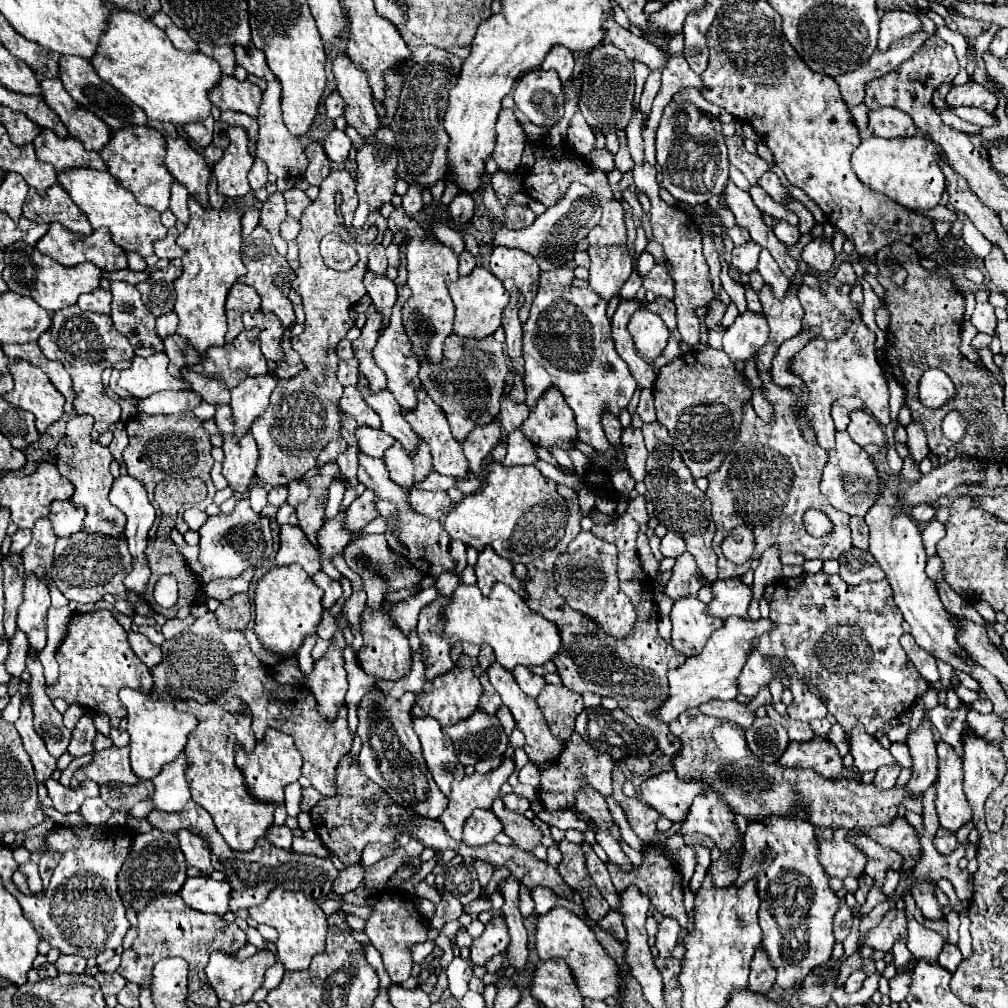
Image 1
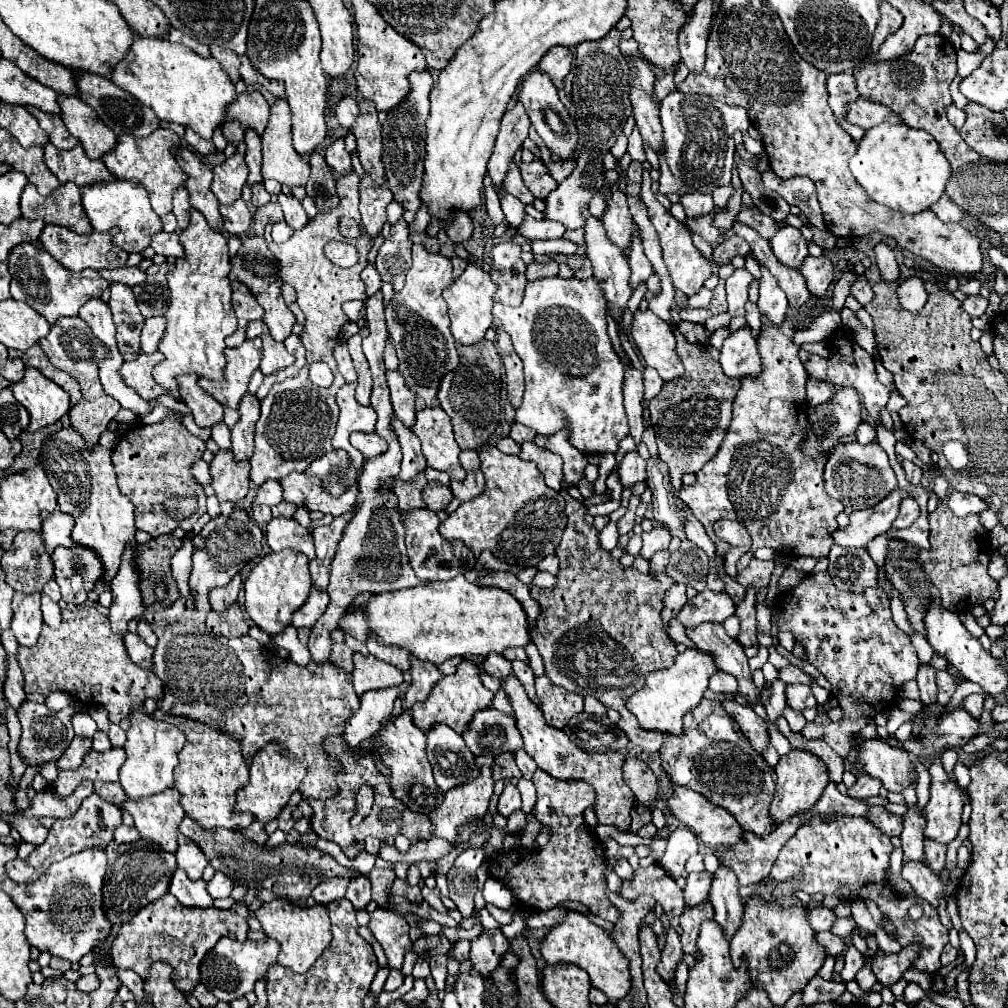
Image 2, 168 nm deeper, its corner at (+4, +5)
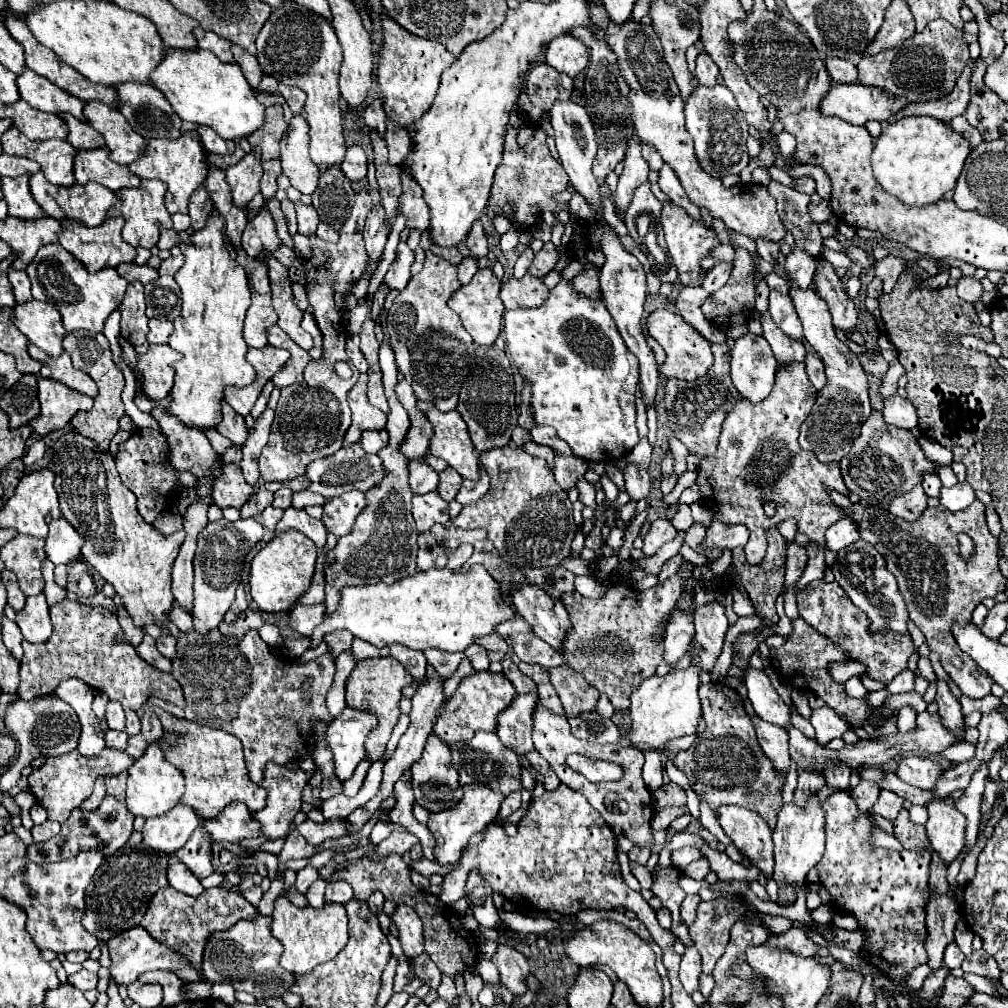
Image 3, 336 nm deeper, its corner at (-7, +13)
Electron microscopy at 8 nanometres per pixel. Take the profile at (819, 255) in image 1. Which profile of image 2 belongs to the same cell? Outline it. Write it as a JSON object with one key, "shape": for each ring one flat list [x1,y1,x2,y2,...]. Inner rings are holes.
{"shape":[[807,257,807,261,803,263,801,275,807,281,809,291,817,297,823,299,827,295,827,289,831,287,833,279,835,279,835,267,827,257]]}

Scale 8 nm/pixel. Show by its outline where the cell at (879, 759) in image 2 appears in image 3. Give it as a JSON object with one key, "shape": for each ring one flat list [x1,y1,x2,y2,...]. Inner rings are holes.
{"shape":[[910,755,900,761,896,775,904,783,914,785,918,789,934,789,936,779,942,775,942,765,932,757]]}

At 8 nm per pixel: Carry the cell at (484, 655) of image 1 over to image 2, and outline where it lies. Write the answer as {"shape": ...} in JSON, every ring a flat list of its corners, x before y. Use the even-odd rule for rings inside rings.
{"shape":[[489,653,483,661,483,671,489,673,489,675,495,675,499,679,507,679,513,675,513,669,511,669,511,661,507,661,503,655,499,653]]}

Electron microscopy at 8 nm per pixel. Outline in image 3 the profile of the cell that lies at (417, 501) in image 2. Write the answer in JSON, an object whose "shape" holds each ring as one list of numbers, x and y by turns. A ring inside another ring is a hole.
{"shape":[[438,491,424,493,424,495,414,495,412,505,414,505,414,509,412,509,414,521,416,521,420,533,428,531,434,523,446,525,450,521,448,503,438,495]]}

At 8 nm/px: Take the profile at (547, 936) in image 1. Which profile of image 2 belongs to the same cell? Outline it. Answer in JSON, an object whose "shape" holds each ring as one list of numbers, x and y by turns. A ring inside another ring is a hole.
{"shape":[[571,911,557,927,553,927,541,943,541,955,549,965,573,963,585,969,591,977,591,985,601,989,609,999,623,999,631,991,629,959,621,953,611,935,597,927,595,923,591,923,591,919,585,917,583,913]]}

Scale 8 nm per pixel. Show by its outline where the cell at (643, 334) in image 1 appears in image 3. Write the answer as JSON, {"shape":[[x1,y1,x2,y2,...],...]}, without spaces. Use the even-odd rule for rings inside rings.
{"shape":[[656,309,654,313,648,315,646,327,648,327,650,337,654,337,660,343,660,347,666,351,666,361,660,367,662,375,694,381,694,379,702,377,708,371,708,367,712,365,710,343,692,325,688,325,680,315,674,315,668,309]]}

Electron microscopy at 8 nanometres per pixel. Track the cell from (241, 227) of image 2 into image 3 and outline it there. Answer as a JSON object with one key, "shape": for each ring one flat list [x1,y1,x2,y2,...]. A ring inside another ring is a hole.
{"shape":[[260,209,254,213,254,217,248,221,244,235,242,235,242,249,246,255,256,257,260,251,276,249,280,245,272,215,268,209]]}

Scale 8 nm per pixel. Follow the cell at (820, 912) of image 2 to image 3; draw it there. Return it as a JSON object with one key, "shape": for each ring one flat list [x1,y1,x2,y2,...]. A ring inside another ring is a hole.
{"shape":[[820,905,818,909,812,911,812,919,814,919,814,921,820,921,820,923,832,921,832,917,834,917,834,909,832,909,830,905]]}

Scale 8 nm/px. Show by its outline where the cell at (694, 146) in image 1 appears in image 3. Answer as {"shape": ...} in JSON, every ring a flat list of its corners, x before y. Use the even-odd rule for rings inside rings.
{"shape":[[698,85,684,103,684,113,686,113,686,131,694,139,696,157,702,169,718,179,726,175,740,175,740,171,748,165,748,153,746,153,748,125,730,89,726,89,724,85,714,85,714,89]]}

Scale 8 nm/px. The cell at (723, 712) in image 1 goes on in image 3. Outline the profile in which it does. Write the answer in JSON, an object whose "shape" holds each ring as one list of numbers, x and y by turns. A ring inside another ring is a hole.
{"shape":[[752,715,752,725,756,727,760,747,766,753,766,757,772,761,774,769,786,773,790,769,788,731,778,729,778,725,770,725,770,721,762,721,758,715]]}

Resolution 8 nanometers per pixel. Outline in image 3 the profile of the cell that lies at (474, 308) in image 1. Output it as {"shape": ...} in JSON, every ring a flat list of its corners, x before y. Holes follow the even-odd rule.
{"shape":[[480,267,476,271,476,275,472,277,472,281,468,285,462,285,458,291,454,291,454,297,450,297,448,305,452,311,456,311,464,323,464,329,472,335,476,345,492,345,500,333,500,325,502,325,502,313,504,313,504,305,498,297,500,293,500,279,492,273,490,267]]}

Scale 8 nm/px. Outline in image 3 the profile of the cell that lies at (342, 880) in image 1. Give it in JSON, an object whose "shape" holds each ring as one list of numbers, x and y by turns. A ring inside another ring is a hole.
{"shape":[[346,881,328,883,328,887,326,887,326,901,328,903,348,903,352,897,354,897,354,891]]}

